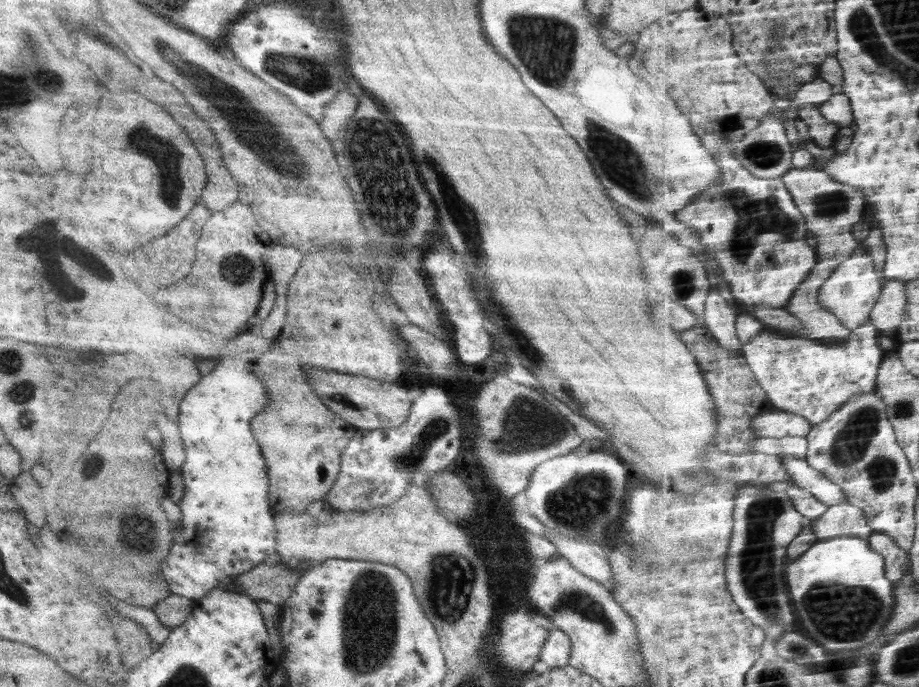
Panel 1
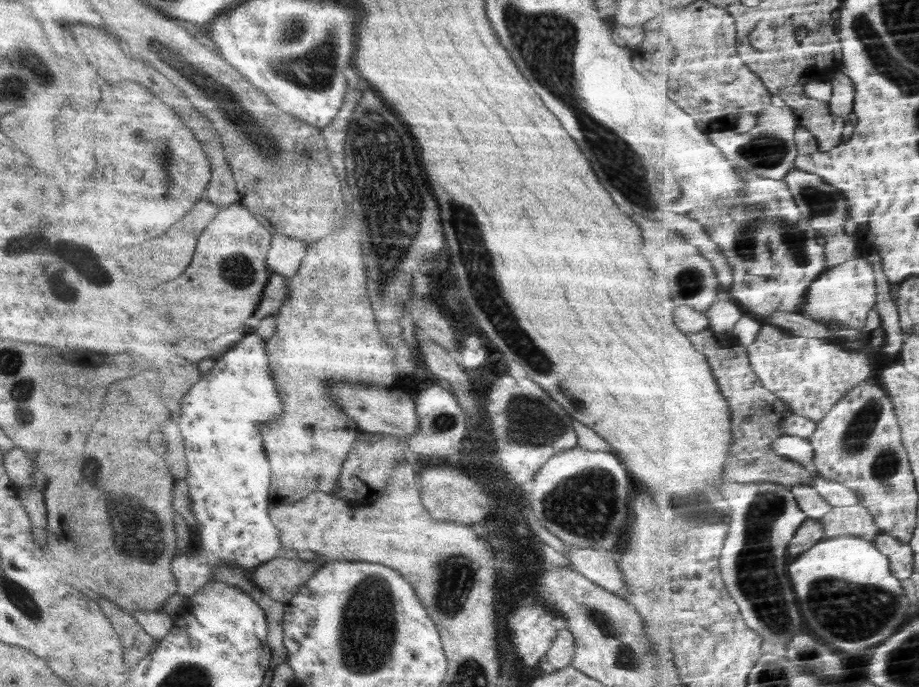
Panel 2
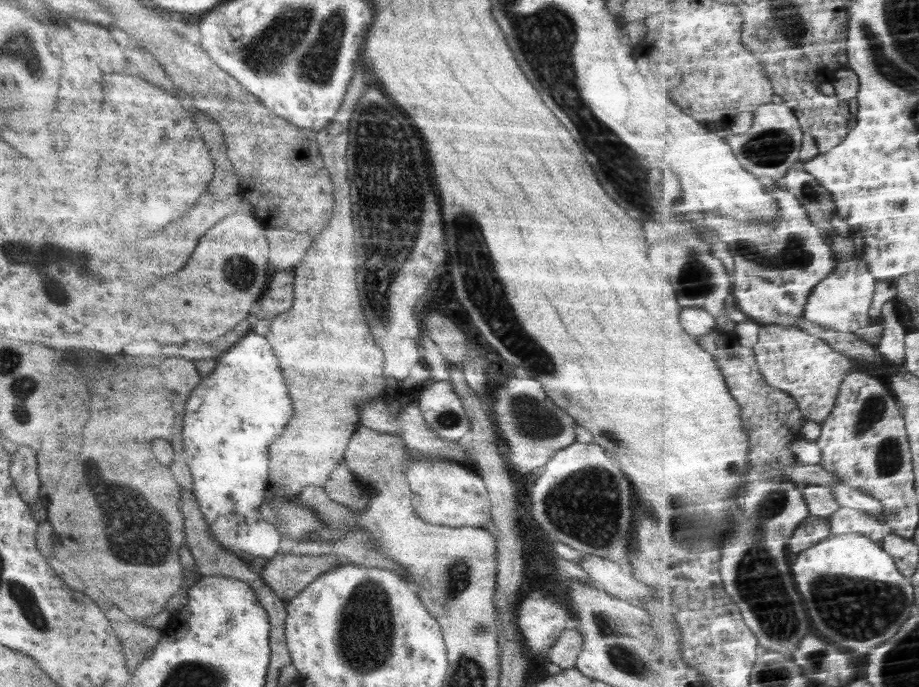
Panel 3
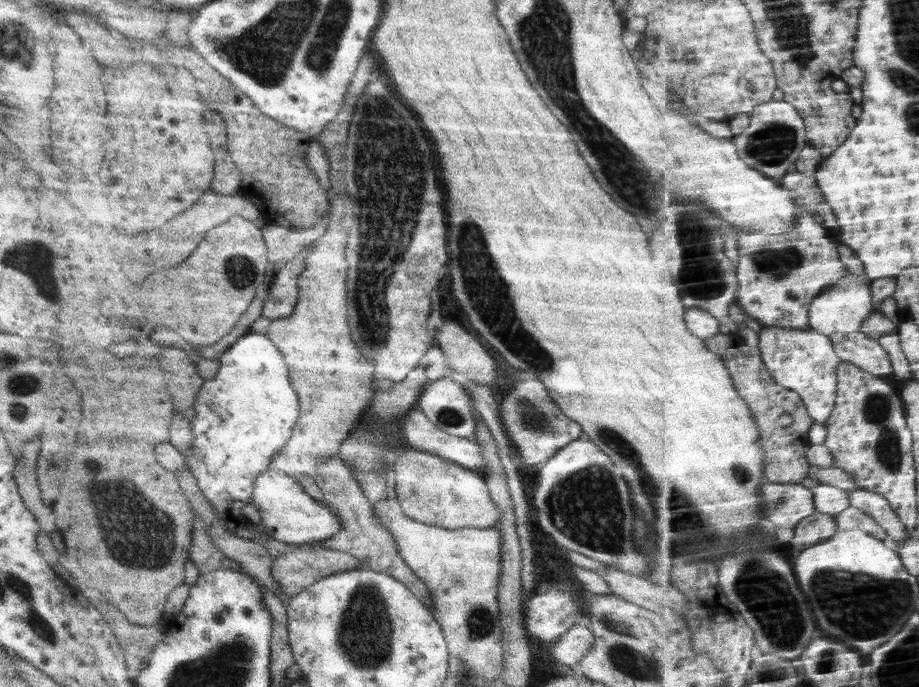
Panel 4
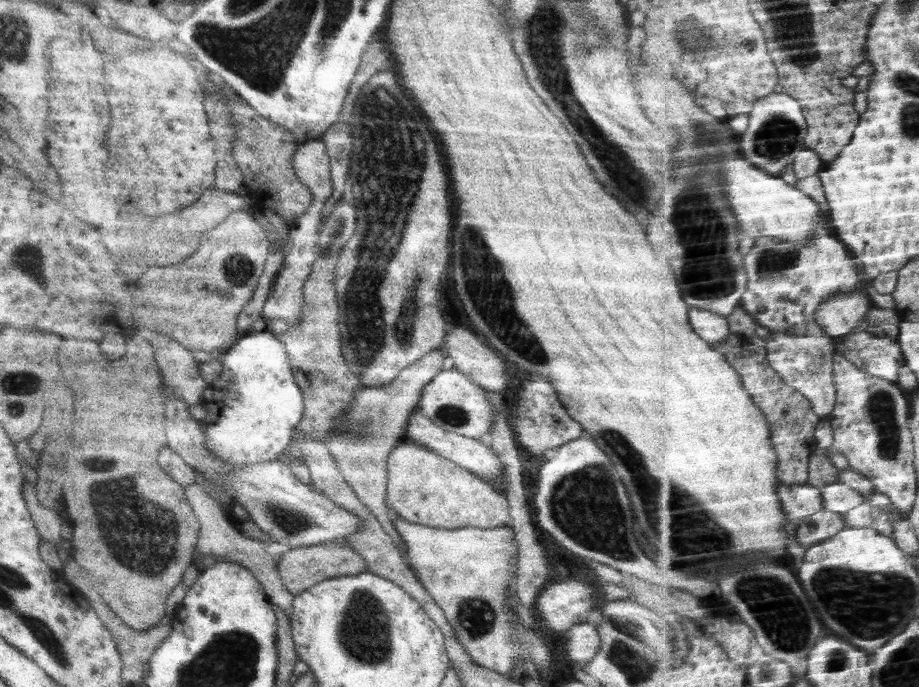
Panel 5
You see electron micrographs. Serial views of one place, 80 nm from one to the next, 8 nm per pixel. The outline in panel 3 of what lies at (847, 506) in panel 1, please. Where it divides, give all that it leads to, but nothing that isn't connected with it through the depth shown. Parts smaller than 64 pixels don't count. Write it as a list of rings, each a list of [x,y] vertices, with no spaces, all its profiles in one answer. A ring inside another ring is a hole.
[[[840,507],[835,513],[829,518],[834,535],[862,533],[870,538],[883,541],[892,533],[887,524],[882,523],[868,511]]]

